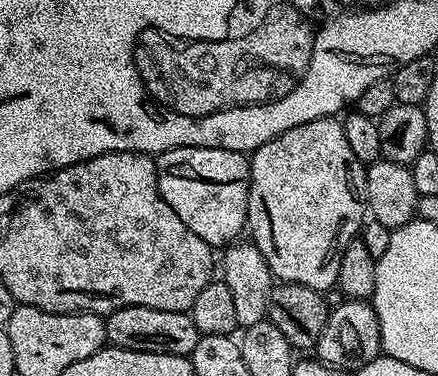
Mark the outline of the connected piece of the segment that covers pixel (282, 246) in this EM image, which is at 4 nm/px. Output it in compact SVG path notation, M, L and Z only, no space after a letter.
M335 117L310 120L306 124L290 128L287 132L280 135L280 137L271 138L266 144L259 146L257 150L251 151L247 229L250 231L251 241L256 243L256 247L262 252L266 264L272 269L273 279L280 282L302 284L306 288L314 288L321 292L328 292L328 289L333 289L336 286L338 268L342 264L342 252L346 252L348 245L361 233L366 221L366 199L364 197L365 169L365 163L360 162L358 156L354 156L349 142L346 141L343 121L337 120Z

